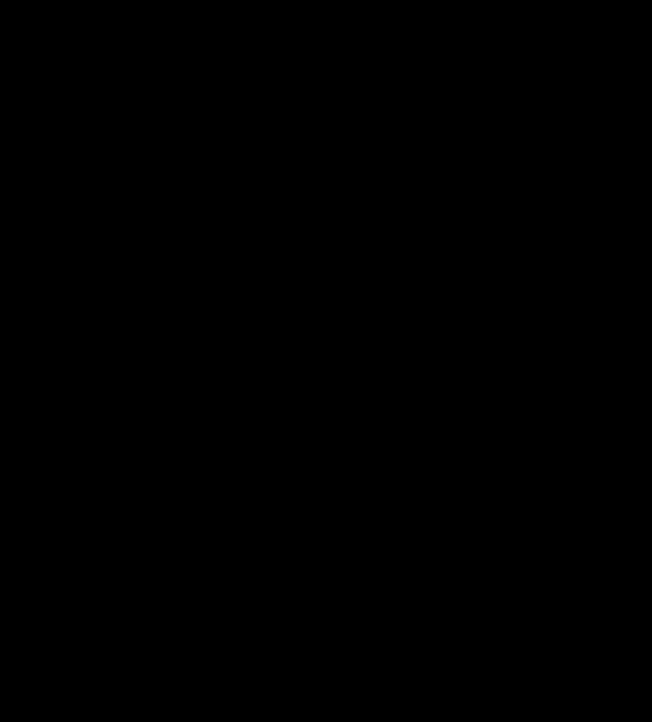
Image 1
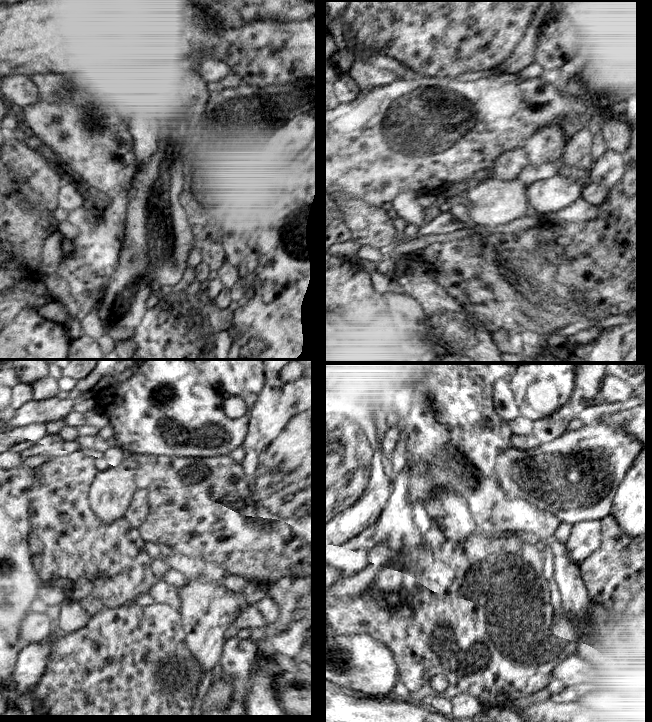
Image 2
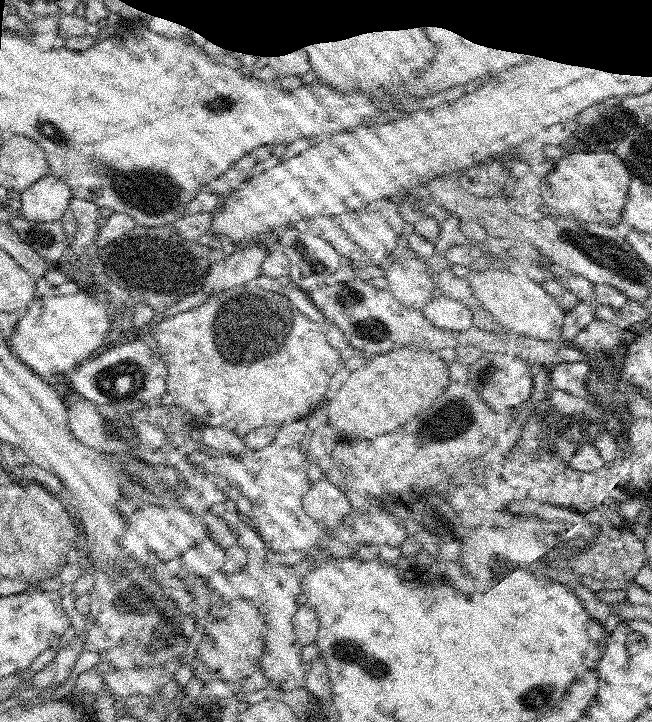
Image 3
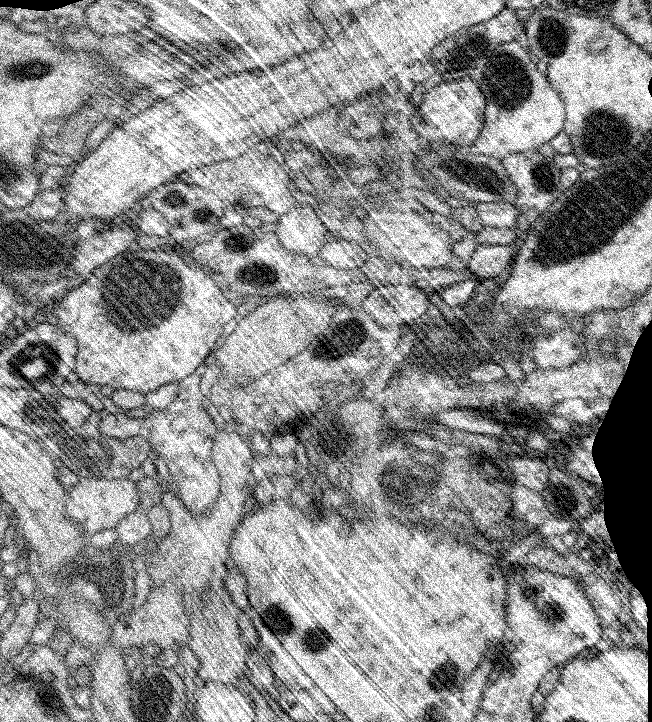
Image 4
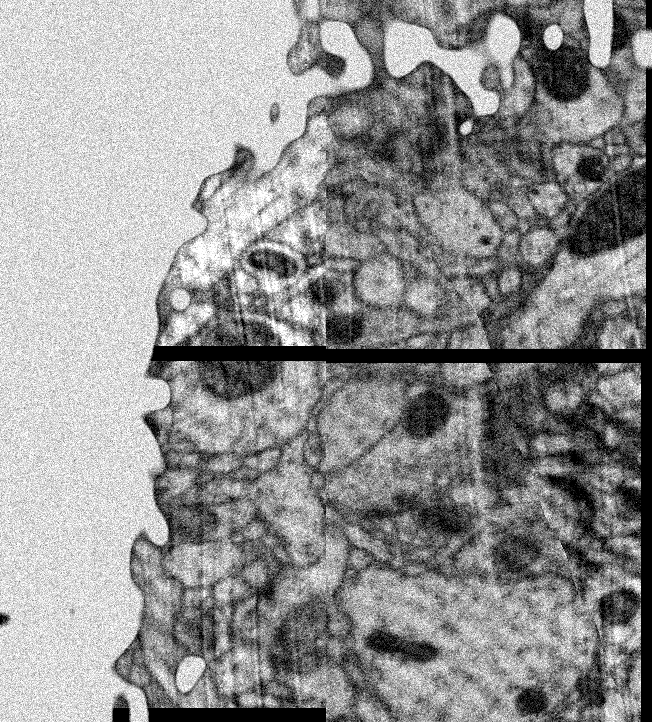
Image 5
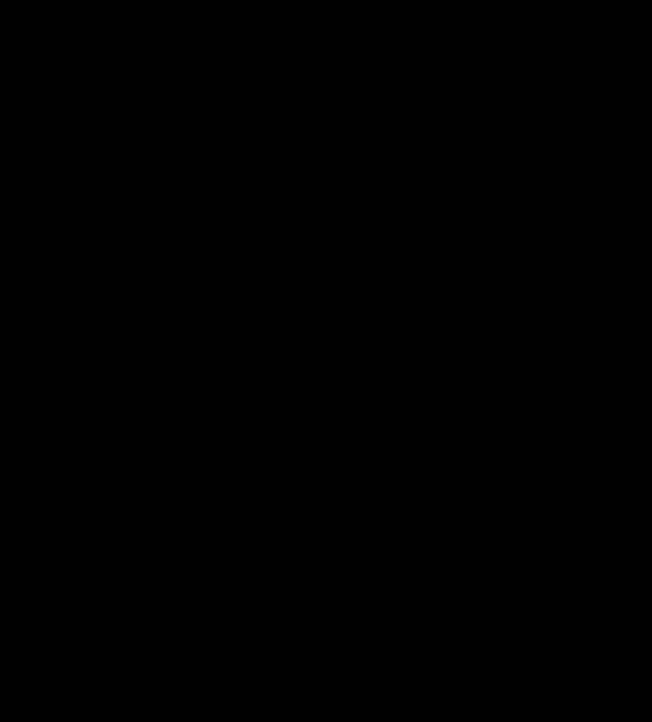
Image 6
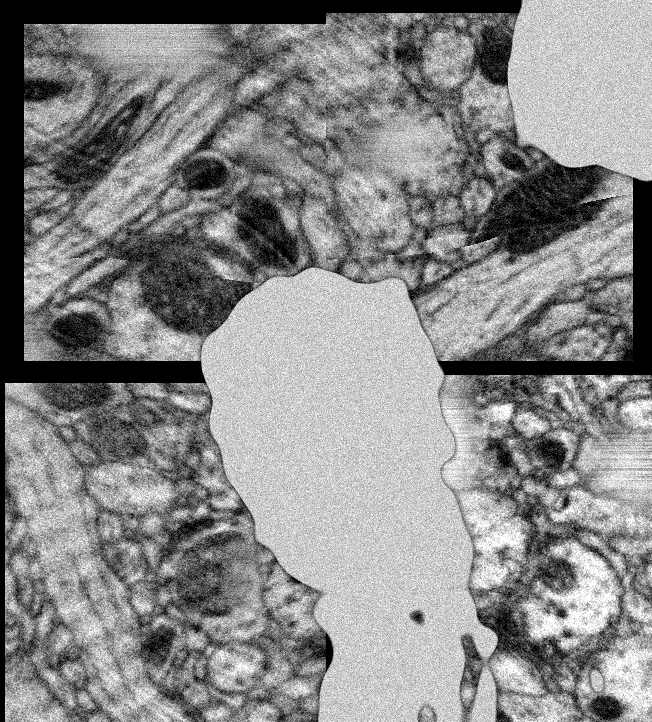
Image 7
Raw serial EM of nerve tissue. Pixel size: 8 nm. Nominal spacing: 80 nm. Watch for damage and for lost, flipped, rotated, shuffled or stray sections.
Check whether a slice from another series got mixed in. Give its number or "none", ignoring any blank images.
2

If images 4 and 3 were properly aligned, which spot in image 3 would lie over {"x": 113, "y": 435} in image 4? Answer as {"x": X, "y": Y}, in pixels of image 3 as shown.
{"x": 198, "y": 470}

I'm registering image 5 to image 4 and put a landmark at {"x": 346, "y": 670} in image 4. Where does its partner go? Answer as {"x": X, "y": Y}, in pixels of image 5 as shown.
{"x": 446, "y": 680}

